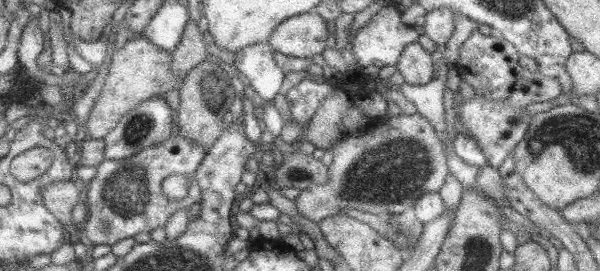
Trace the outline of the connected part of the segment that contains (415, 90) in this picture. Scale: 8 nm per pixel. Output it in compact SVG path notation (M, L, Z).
M442 75L433 78L424 85L410 85L403 82L400 85L400 96L403 95L415 107L417 114L425 117L438 135L442 134L444 125L444 108L442 108L442 93L445 80Z

